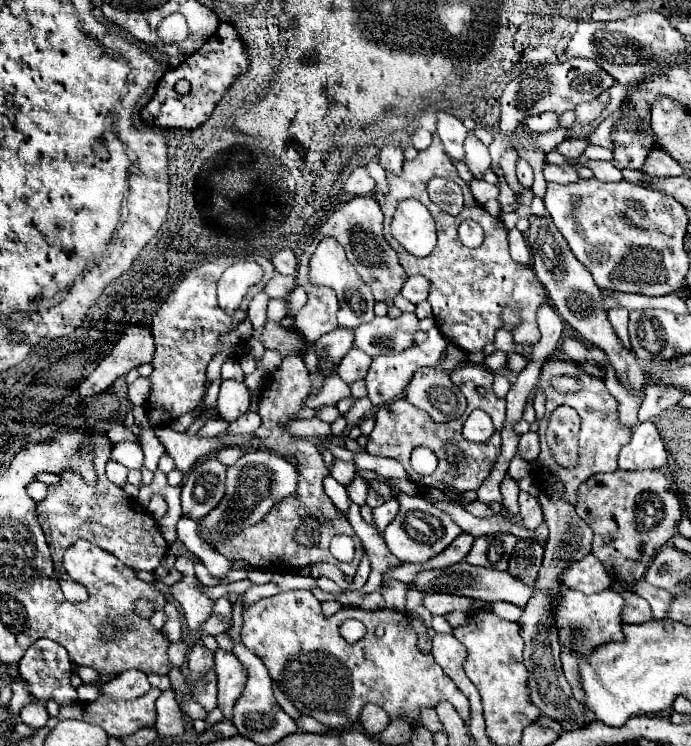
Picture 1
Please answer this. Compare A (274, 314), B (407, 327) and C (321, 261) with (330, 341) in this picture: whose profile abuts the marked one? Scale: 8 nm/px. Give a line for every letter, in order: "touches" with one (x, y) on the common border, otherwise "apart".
A: apart
B: touches (352, 338)
C: touches (346, 328)

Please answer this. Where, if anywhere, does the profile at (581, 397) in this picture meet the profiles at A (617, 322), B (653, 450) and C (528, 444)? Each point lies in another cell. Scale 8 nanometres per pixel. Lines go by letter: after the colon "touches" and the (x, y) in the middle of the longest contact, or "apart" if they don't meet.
A: apart
B: touches (621, 448)
C: touches (539, 444)

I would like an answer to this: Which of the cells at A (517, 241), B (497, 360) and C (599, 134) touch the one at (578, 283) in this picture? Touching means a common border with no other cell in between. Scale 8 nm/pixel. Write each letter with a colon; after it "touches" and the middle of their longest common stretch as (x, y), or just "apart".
A: touches (528, 248)
B: apart
C: apart

